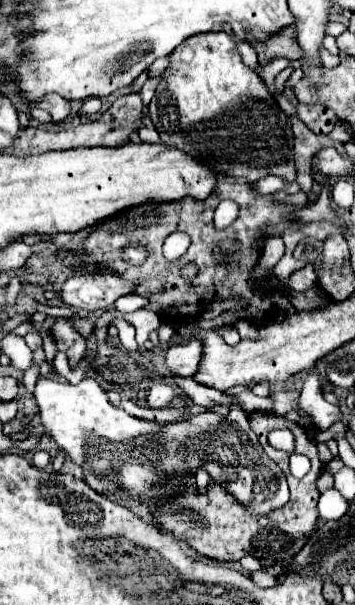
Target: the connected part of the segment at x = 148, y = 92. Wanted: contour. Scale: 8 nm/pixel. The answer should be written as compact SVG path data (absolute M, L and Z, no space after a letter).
M149 78L149 80L143 84L143 88L141 88L141 100L143 100L143 106L147 106L147 104L151 102L151 98L153 98L153 94L155 94L155 88L157 88L159 82L161 82L159 78Z

